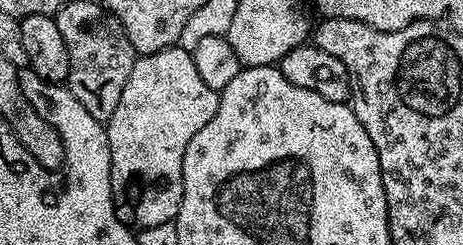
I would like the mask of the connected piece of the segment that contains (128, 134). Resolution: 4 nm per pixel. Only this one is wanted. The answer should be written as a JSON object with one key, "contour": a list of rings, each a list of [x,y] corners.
{"contour":[[[173,46],[137,55],[130,70],[130,78],[126,78],[126,86],[122,89],[122,98],[118,98],[118,106],[114,114],[110,114],[106,127],[110,142],[112,199],[137,220],[140,228],[162,226],[175,221],[182,206],[182,158],[186,154],[186,146],[190,146],[190,138],[198,134],[198,130],[202,130],[210,118],[214,118],[219,101],[219,91],[202,82],[189,49]]]}

